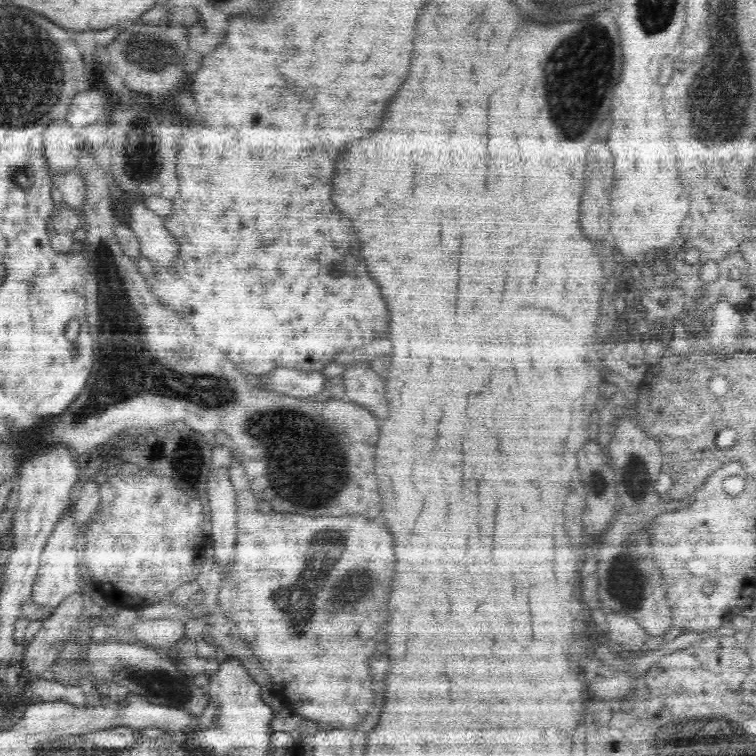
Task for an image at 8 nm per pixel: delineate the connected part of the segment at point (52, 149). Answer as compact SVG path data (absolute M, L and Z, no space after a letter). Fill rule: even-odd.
M62 119L48 124L43 132L43 145L52 177L54 174L66 174L77 169L81 154L78 144L81 144L78 134L67 121Z

